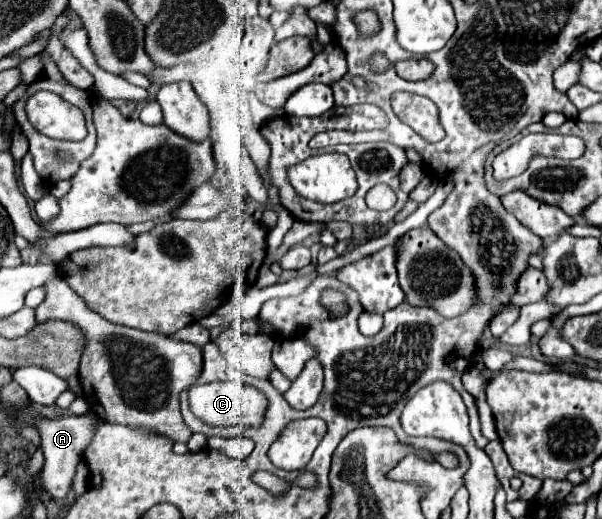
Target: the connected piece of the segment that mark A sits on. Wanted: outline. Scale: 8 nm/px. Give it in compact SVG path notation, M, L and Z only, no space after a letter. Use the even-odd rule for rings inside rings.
M88 415L82 417L64 417L64 419L38 419L36 421L38 433L40 433L40 449L44 453L44 465L40 469L40 481L42 487L54 497L54 499L64 499L72 487L72 479L76 473L76 465L82 461L82 451L92 439L92 419Z

